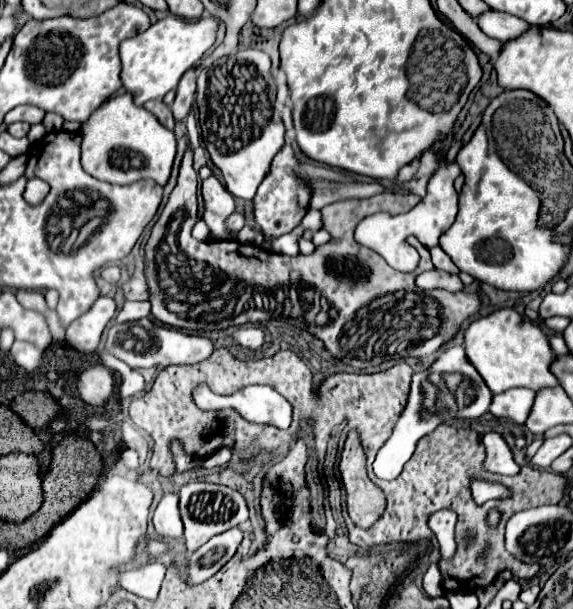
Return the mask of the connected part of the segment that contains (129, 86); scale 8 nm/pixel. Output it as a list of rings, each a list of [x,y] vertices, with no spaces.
[[[165,16],[151,24],[145,32],[121,42],[121,82],[127,92],[133,94],[135,104],[143,106],[147,100],[163,98],[173,90],[187,68],[191,68],[215,42],[217,20],[201,18],[187,22],[177,16]]]

